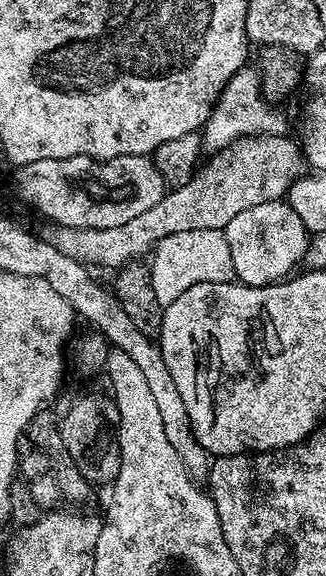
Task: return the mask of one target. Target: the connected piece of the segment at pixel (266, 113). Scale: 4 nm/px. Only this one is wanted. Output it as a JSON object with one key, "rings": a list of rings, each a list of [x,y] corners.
{"rings":[[[257,66],[241,67],[222,90],[217,105],[212,109],[205,127],[201,128],[202,146],[207,152],[215,153],[227,150],[238,139],[246,136],[287,134],[286,119],[277,111],[275,104],[263,94],[262,72]]]}

